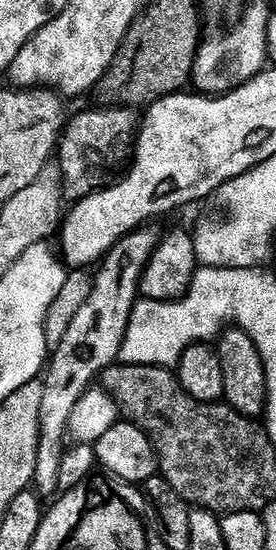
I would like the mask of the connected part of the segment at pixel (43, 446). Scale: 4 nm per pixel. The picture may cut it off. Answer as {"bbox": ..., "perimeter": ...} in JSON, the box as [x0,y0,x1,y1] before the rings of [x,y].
{"bbox":[33,227,159,498],"perimeter":[[[142,227],[129,233],[121,241],[116,241],[113,248],[105,254],[96,270],[98,273],[93,277],[87,303],[76,306],[74,313],[77,314],[70,319],[61,342],[58,345],[56,342],[43,370],[43,403],[39,407],[41,438],[33,476],[36,492],[42,498],[52,498],[58,492],[60,461],[67,450],[65,437],[69,433],[68,420],[71,419],[75,403],[121,356],[131,311],[139,300],[141,276],[159,240],[159,233],[149,228]]]}

